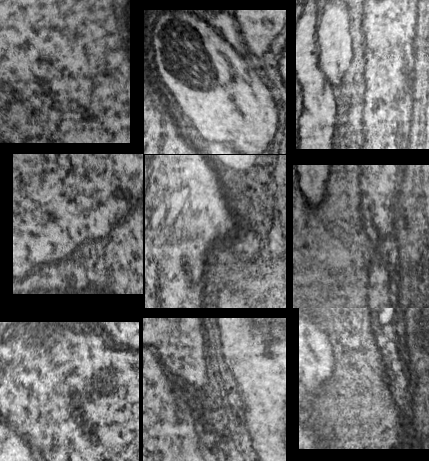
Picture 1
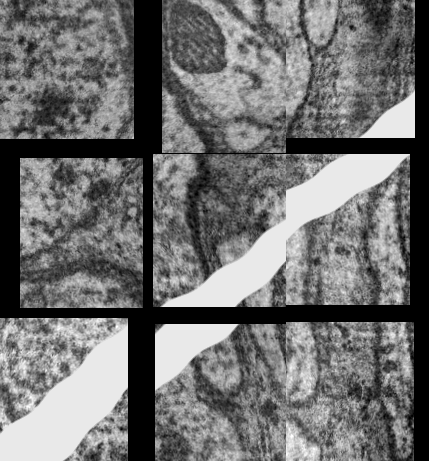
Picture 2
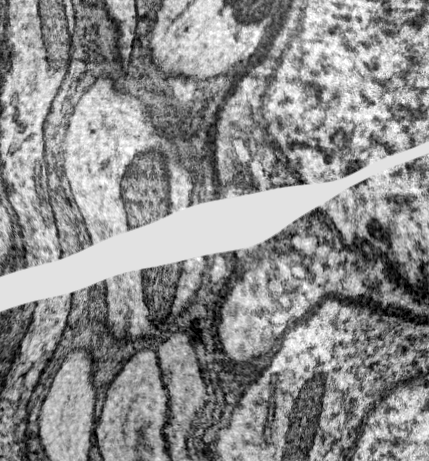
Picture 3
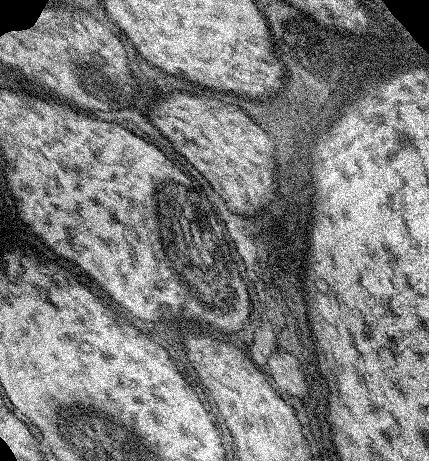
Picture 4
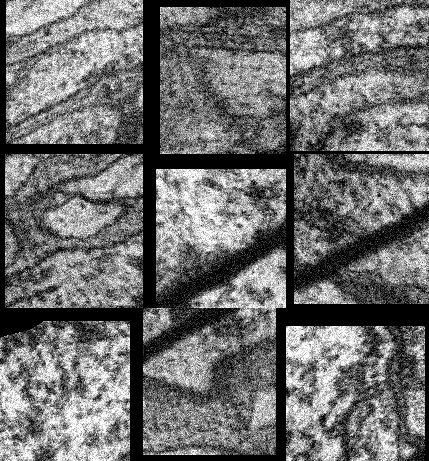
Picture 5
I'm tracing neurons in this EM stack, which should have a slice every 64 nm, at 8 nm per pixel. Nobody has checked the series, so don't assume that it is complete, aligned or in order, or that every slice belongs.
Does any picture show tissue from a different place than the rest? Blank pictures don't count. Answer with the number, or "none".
4

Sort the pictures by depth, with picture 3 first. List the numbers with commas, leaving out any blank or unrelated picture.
3, 2, 1, 5

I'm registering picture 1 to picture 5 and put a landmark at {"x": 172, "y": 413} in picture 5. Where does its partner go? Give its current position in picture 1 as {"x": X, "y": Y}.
{"x": 260, "y": 194}

